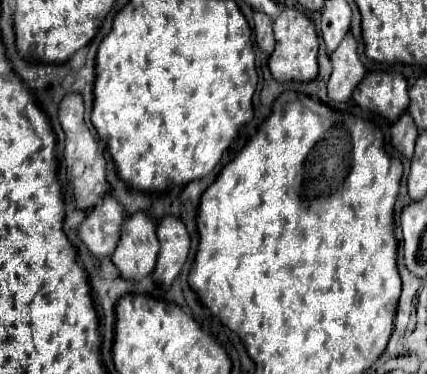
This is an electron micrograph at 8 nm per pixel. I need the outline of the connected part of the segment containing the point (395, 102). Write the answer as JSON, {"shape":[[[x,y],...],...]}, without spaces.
{"shape":[[[369,72],[359,88],[355,88],[353,100],[361,110],[379,114],[381,118],[395,122],[407,108],[407,82],[401,74],[393,72]]]}

